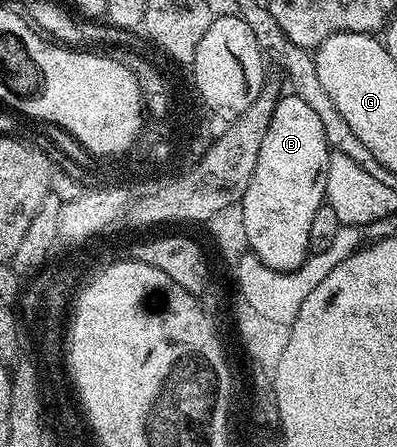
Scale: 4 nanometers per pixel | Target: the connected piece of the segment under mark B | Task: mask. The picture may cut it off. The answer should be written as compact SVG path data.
M283 95L272 114L272 122L268 122L256 170L240 201L240 232L245 243L274 272L296 270L311 253L308 230L316 210L326 199L331 151L315 111L302 98Z

